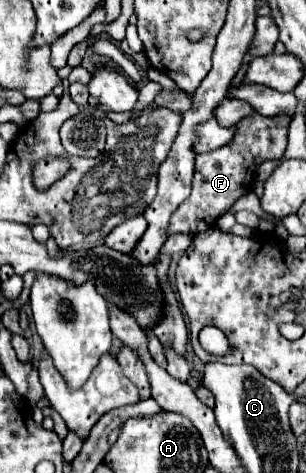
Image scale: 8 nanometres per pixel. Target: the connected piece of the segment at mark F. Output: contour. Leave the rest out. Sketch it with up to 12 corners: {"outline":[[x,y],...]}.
{"outline":[[250,114],[196,156],[168,234],[198,234],[252,190],[288,146],[288,114]]}

